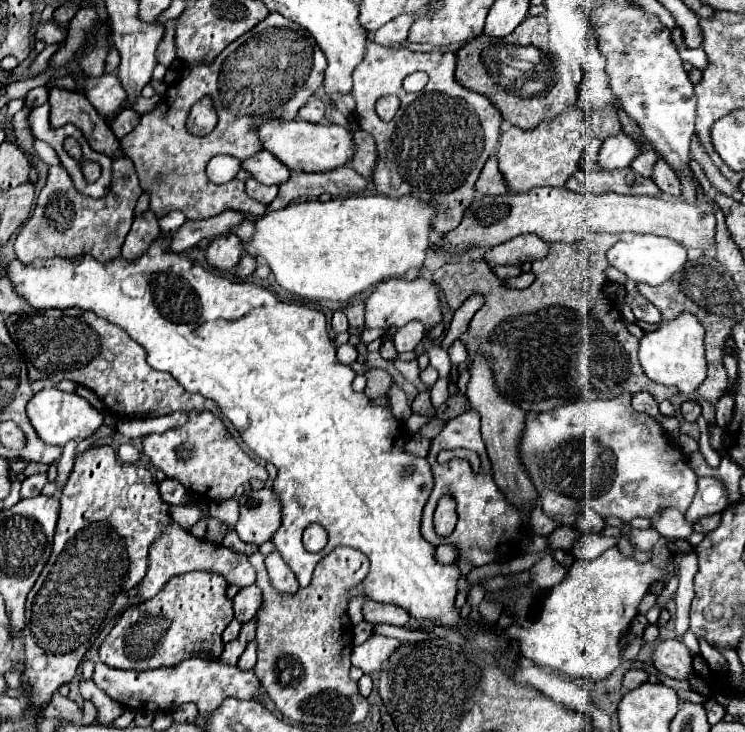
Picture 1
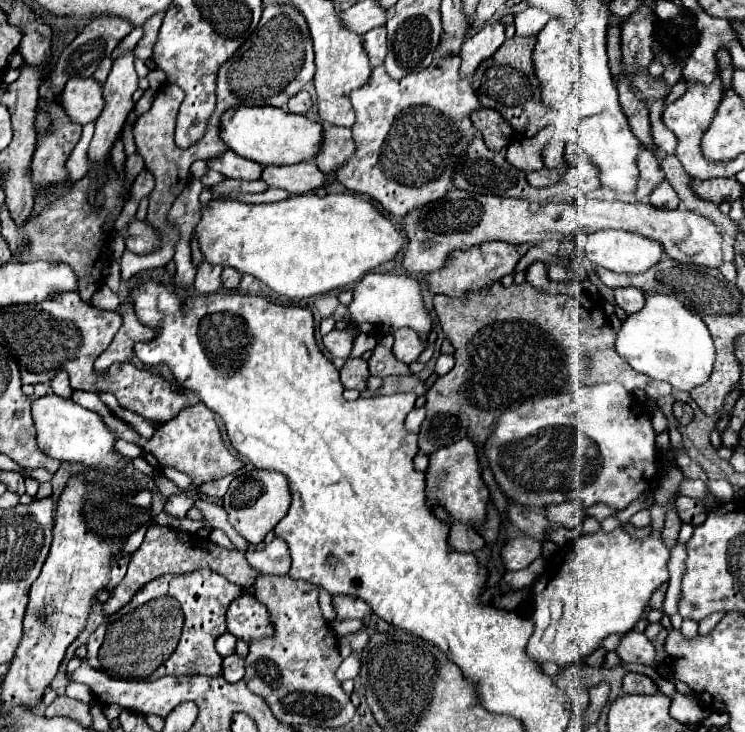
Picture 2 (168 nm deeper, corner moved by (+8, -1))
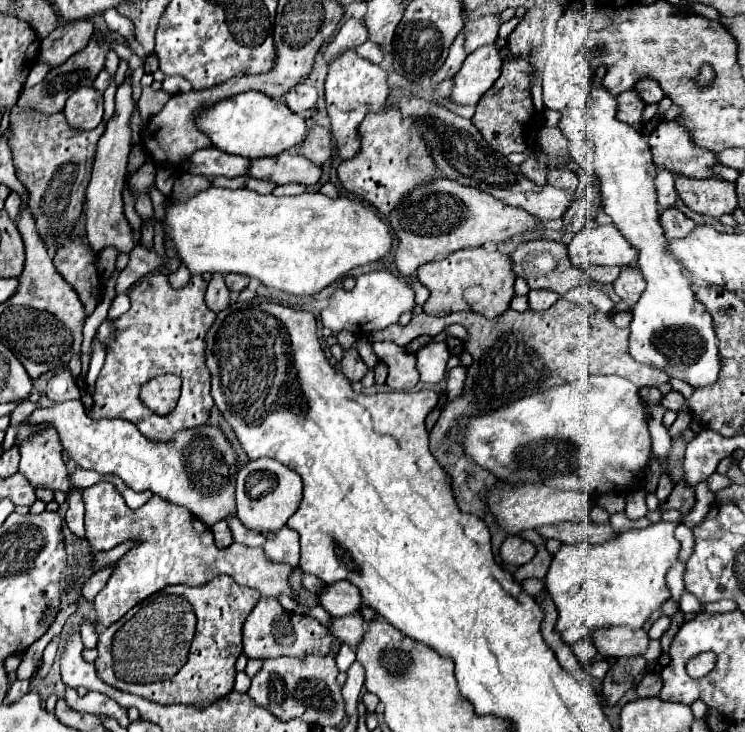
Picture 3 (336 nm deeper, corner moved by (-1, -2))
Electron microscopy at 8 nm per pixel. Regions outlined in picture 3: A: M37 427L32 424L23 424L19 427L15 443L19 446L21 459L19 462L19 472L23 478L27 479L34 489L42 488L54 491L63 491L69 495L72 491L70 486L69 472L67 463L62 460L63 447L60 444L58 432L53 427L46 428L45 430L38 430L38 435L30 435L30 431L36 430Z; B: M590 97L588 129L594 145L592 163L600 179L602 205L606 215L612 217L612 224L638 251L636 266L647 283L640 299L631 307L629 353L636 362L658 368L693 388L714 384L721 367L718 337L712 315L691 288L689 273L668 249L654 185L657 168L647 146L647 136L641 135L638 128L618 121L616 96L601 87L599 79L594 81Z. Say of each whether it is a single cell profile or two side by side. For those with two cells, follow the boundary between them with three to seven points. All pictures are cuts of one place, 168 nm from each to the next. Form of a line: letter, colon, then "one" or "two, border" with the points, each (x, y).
A: one
B: one

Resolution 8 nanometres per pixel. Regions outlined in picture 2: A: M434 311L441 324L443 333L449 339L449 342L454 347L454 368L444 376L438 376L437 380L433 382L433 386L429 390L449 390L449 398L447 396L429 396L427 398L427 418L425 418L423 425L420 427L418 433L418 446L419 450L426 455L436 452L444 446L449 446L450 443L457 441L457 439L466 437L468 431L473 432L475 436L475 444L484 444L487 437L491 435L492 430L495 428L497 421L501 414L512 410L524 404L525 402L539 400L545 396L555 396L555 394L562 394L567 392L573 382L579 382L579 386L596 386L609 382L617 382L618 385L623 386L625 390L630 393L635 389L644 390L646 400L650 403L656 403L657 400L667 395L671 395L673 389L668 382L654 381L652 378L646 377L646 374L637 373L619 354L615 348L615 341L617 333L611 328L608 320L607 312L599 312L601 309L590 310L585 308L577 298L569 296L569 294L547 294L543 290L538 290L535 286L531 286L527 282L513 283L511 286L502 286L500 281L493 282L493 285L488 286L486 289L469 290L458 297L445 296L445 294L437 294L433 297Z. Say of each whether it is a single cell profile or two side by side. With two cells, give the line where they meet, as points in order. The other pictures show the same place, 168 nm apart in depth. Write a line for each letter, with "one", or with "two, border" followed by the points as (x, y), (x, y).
A: one

